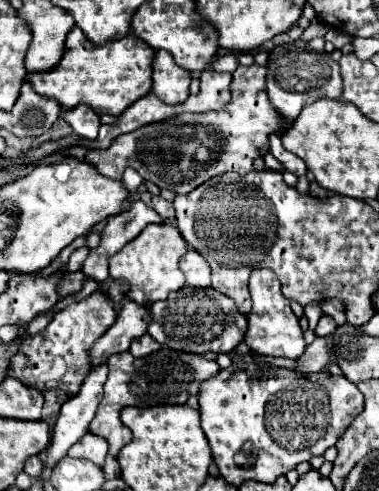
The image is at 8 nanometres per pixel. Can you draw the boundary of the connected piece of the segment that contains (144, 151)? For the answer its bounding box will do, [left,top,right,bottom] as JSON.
[64,66,288,194]

